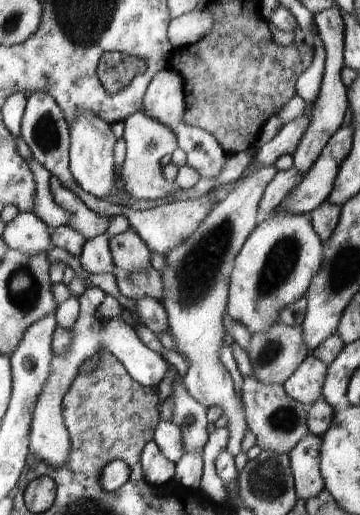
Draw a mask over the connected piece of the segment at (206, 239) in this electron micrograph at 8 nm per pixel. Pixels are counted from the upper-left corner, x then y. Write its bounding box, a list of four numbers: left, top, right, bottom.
[160,166,278,457]

